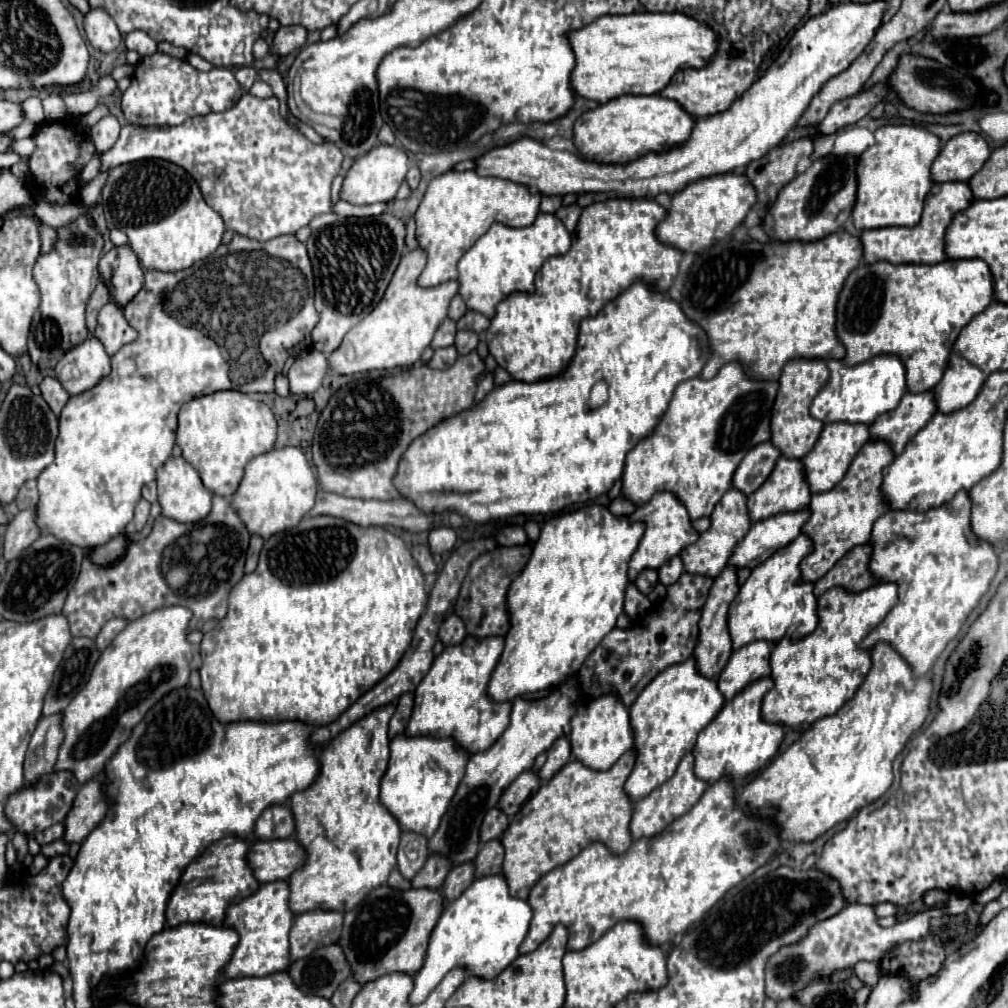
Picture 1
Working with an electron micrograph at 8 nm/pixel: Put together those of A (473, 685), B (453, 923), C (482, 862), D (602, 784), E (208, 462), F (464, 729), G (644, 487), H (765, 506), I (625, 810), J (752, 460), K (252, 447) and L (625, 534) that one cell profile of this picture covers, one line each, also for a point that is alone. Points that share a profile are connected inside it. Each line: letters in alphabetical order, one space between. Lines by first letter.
A F
B
C
D I
E K
G
H
J
L

